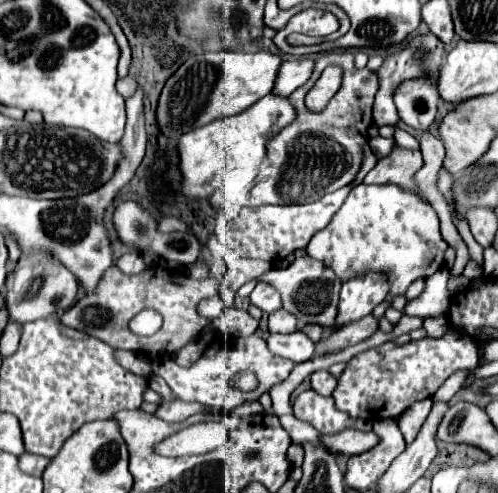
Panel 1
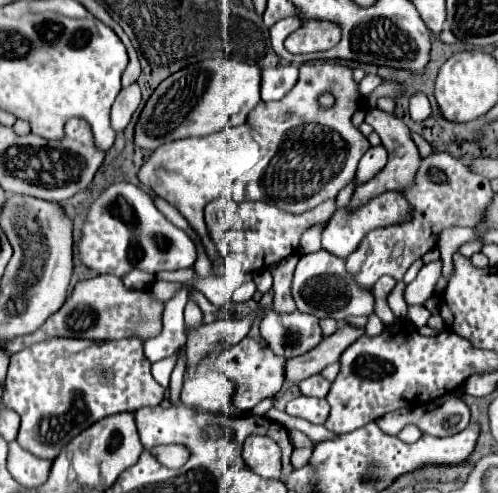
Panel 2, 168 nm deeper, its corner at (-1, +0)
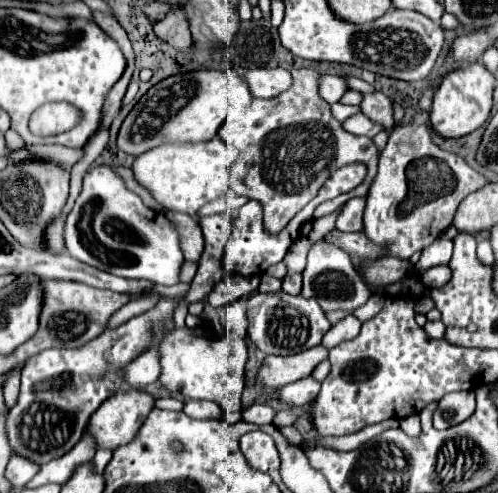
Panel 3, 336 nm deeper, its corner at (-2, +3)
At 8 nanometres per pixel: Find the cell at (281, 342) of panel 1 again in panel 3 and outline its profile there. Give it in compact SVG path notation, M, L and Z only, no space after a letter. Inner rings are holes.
M275 291L275 293L253 293L247 299L247 313L245 313L249 325L247 325L247 337L257 345L267 355L293 355L307 351L315 345L321 343L323 335L329 331L331 323L325 317L325 311L317 305L313 299L305 299L303 295L289 295L285 291Z

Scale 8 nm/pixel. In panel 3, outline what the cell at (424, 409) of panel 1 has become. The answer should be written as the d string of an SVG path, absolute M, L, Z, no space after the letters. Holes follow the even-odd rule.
M413 415L413 417L405 417L405 419L401 419L401 429L403 429L405 433L409 433L411 437L417 437L417 433L421 433L419 415Z

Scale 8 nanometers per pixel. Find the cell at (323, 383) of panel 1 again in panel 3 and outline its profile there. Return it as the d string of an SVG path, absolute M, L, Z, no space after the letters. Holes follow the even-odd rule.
M305 377L305 379L299 379L295 383L289 383L289 385L281 387L279 389L279 399L289 407L305 405L305 403L313 401L319 387L321 387L319 381L313 381L311 377Z

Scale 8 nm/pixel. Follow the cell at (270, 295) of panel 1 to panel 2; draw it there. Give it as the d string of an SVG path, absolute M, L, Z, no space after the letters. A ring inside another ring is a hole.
M268 270L254 273L253 280L254 284L256 284L256 290L258 290L262 296L273 286L273 277Z

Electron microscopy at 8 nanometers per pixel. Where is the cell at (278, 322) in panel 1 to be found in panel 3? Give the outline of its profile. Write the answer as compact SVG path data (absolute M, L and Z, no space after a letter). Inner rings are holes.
M293 273L293 275L287 275L283 279L283 291L285 293L301 293L301 273Z

